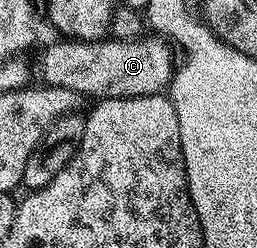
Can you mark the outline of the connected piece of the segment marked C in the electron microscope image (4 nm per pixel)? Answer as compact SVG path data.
M143 34L129 40L59 38L56 44L49 45L43 52L42 83L53 88L66 88L80 97L95 96L96 101L157 96L168 91L177 67L177 59L170 46L158 34Z

